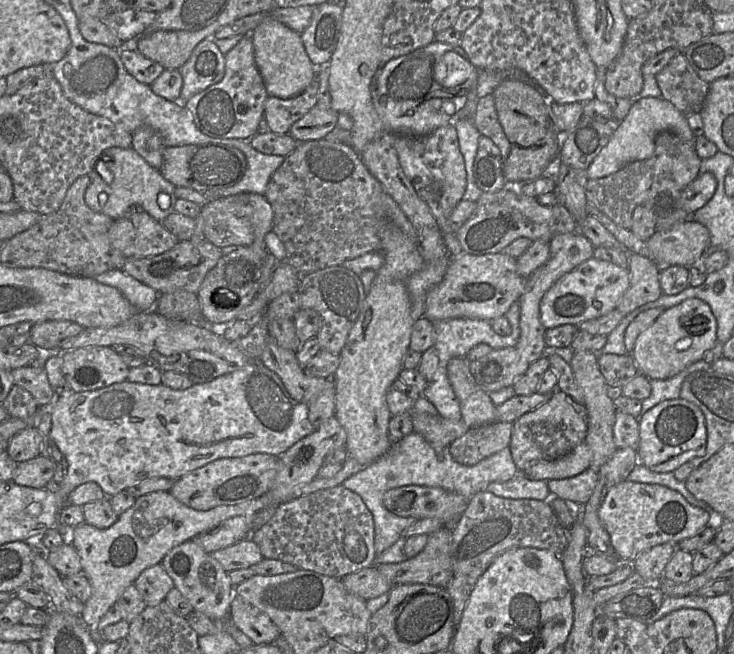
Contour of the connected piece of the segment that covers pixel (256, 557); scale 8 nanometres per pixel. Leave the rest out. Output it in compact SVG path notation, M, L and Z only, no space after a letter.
M250 538L211 553L224 570L229 573L234 570L247 569L264 559L258 545Z

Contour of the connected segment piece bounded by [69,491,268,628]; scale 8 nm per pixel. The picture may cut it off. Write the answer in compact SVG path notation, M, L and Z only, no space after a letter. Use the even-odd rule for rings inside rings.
M156 491L136 498L132 507L106 529L98 529L86 522L72 528L69 542L78 552L83 573L91 584L91 596L85 603L81 619L90 628L96 627L124 590L134 584L145 569L161 564L171 549L195 539L230 518L254 516L267 505L267 496L264 494L240 504L221 505L201 511L179 502L170 492Z

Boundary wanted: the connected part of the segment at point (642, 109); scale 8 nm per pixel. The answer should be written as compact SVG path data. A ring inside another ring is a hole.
M653 97L634 99L627 116L587 168L588 179L604 178L618 172L631 162L650 158L655 149L655 138L661 131L670 131L687 142L695 142L696 139L687 116L668 100Z

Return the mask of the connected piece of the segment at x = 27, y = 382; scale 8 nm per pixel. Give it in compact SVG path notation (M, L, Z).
M27 366L10 372L14 385L26 389L39 406L52 403L57 394L51 387L47 373L41 366Z

